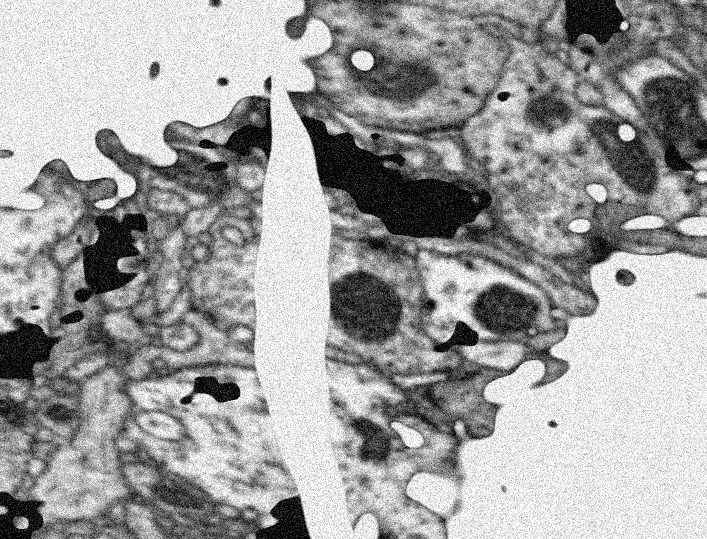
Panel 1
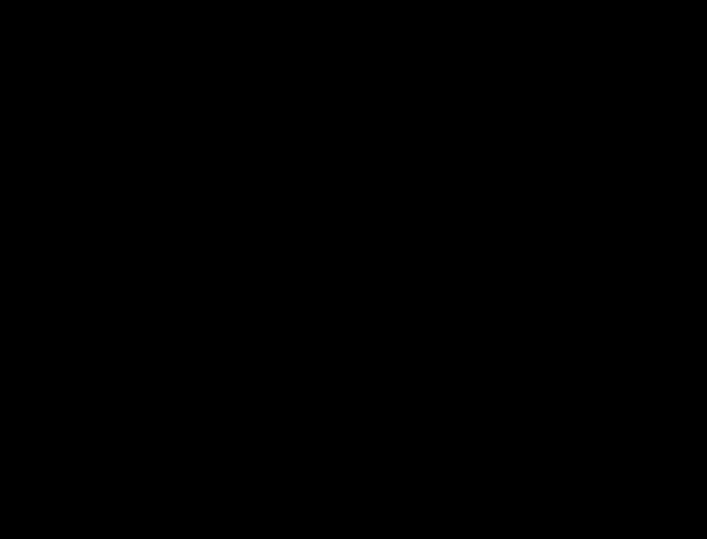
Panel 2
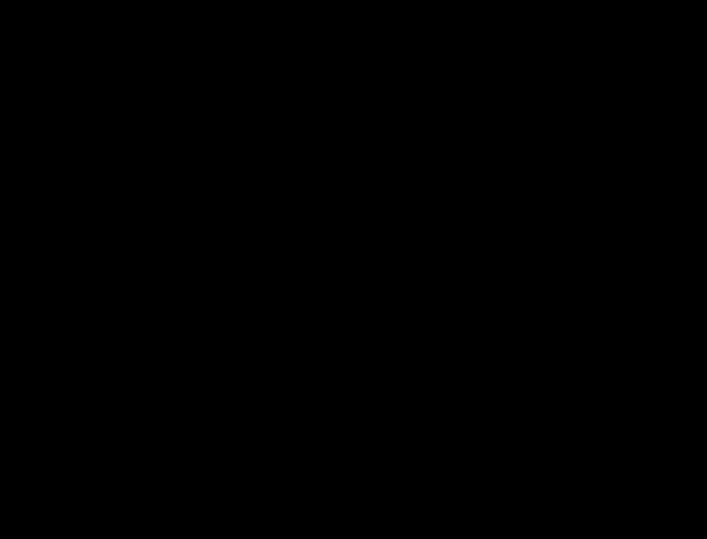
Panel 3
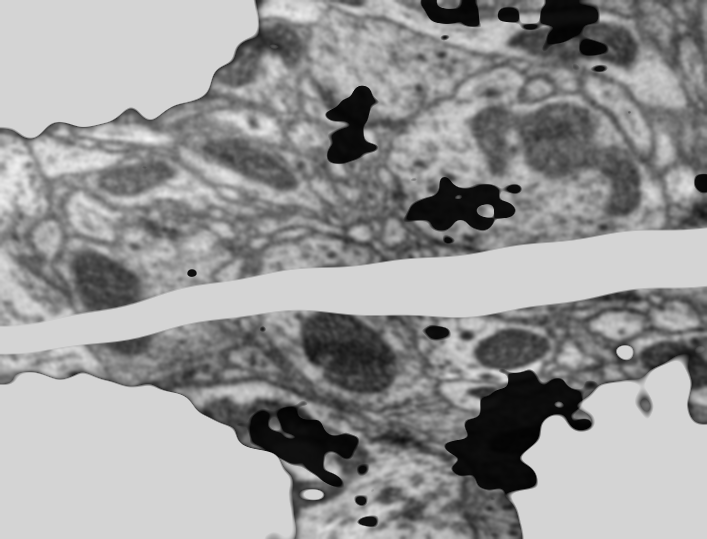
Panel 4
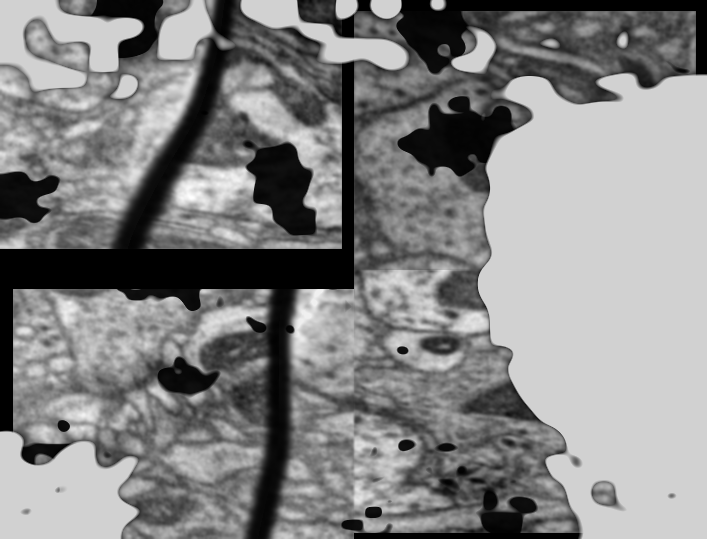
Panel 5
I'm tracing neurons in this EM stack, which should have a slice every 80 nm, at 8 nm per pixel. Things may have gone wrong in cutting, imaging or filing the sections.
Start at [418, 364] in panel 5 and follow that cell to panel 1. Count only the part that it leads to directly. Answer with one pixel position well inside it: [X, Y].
[505, 356]

